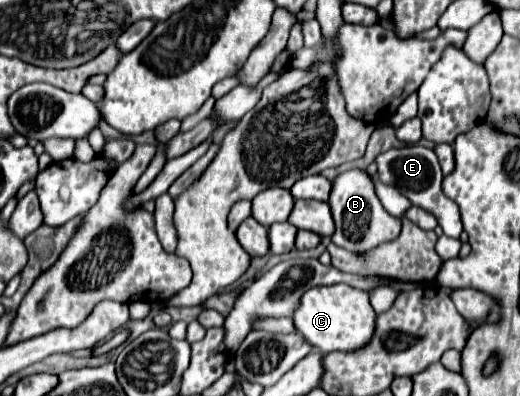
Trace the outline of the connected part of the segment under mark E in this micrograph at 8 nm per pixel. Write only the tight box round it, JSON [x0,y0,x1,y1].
[376,146,464,238]

